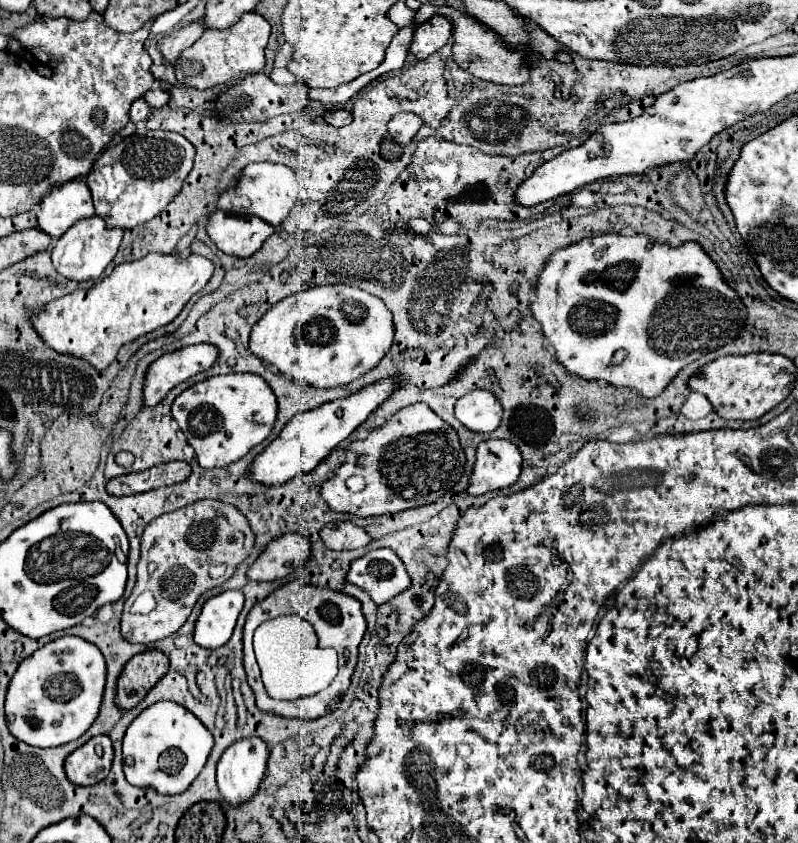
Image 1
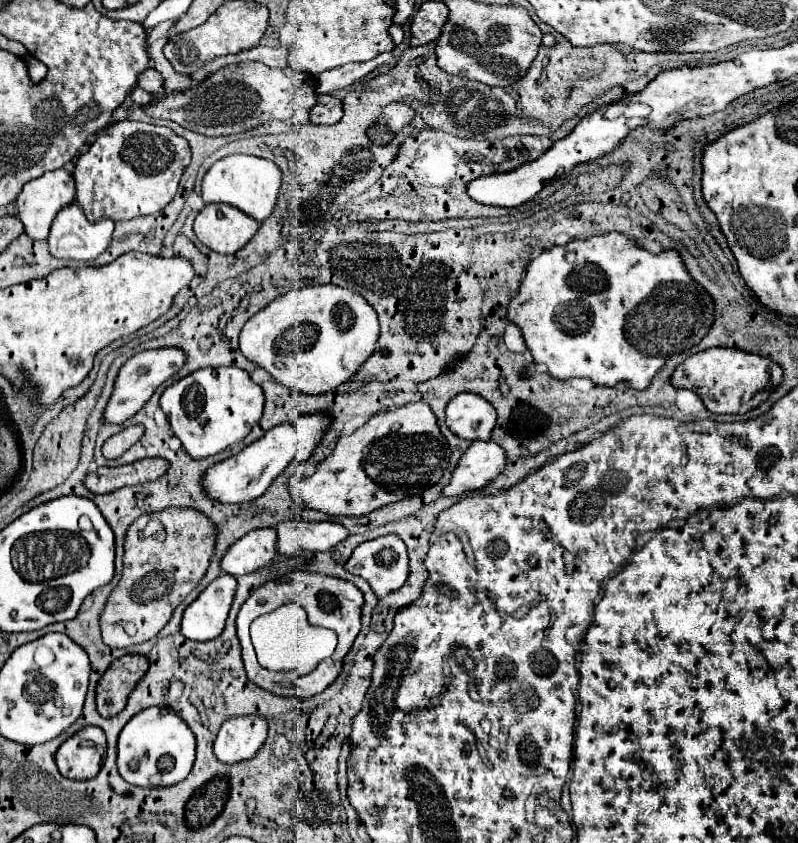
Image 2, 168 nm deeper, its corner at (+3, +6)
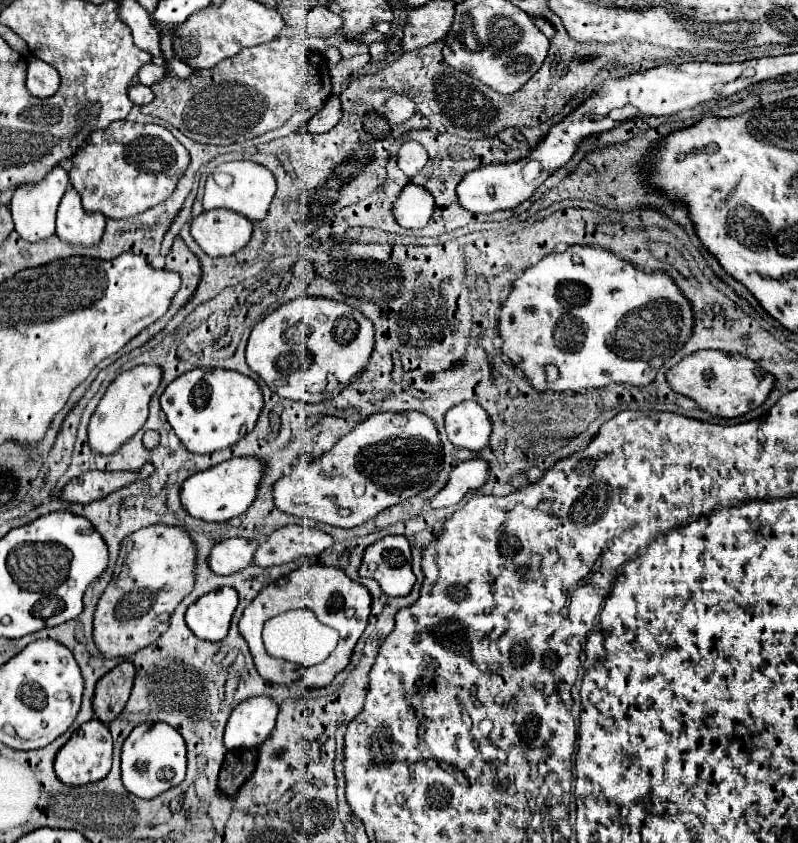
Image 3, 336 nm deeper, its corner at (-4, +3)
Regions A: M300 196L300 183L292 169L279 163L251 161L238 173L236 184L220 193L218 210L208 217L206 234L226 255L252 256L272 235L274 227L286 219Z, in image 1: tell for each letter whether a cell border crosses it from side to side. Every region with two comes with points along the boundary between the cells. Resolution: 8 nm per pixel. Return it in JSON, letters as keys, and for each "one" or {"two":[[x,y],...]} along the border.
{"A":{"two":[[218,210],[222,209],[235,214],[258,216],[273,228]]}}

